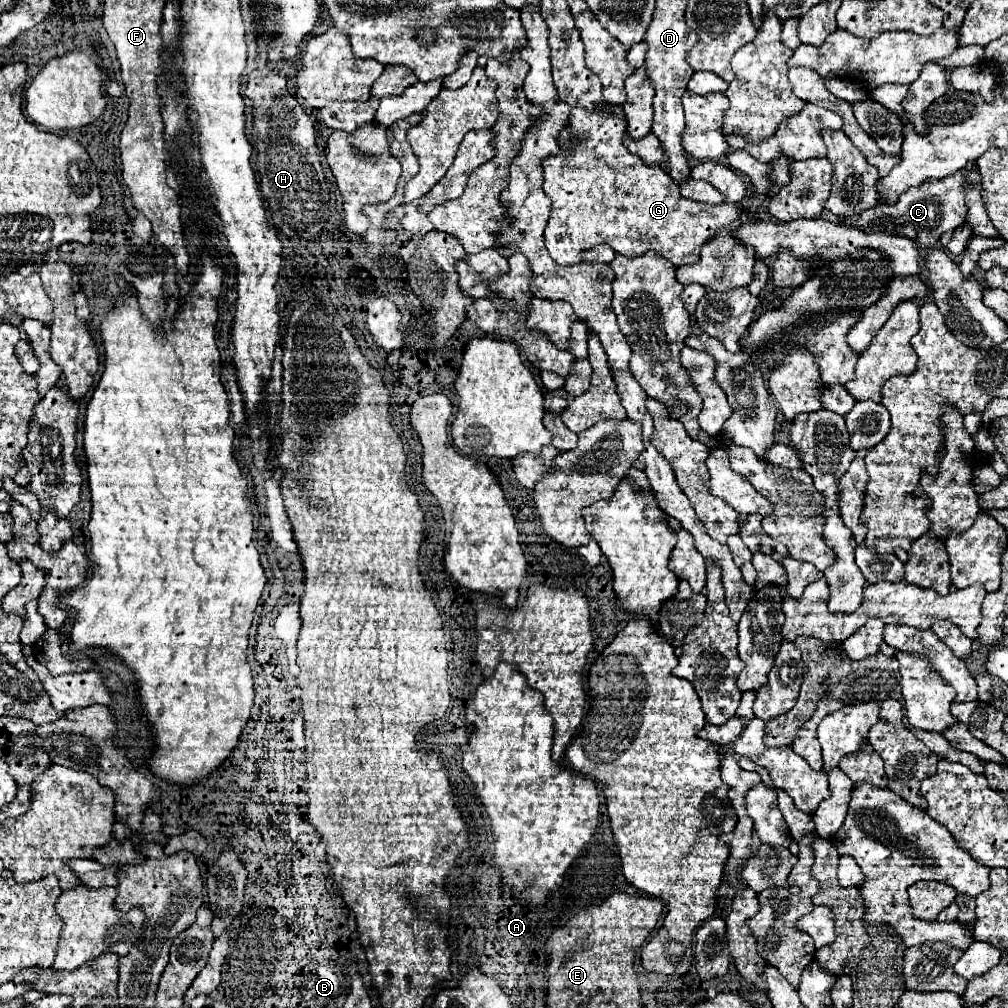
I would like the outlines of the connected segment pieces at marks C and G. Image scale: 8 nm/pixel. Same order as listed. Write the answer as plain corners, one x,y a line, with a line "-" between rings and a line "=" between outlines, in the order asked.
960,169
958,173
944,177
944,179
928,179
920,187
912,187
904,195
900,195
896,205
878,203
874,209
868,209
854,217
844,217
840,223
868,231
868,233
870,231
896,233
896,235
918,241
920,247
934,247
940,241
940,235
944,231
956,229
964,223
964,219
966,219
966,203
964,203
966,185
968,183
972,185
978,179
980,179
980,175
976,171
966,171
966,169
=
574,107
568,121
572,129
574,149
572,153
558,153
544,159
544,193
552,199
552,215
548,219
544,241
554,261
560,265
576,265
582,261
582,253
602,243
610,245
624,257
640,257
646,251
656,251
676,267
696,263
700,247
716,235
722,227
740,219
740,207
736,203
700,203
680,197
678,185
666,173
662,165
646,165
638,155
630,153
622,143
626,135
626,121
610,111
588,111

